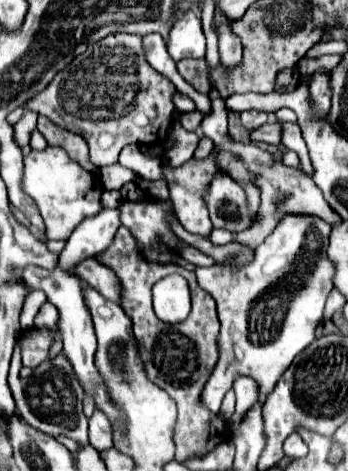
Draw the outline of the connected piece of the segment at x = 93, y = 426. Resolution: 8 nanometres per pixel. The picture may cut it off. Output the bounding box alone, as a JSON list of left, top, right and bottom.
[88,407,112,451]

